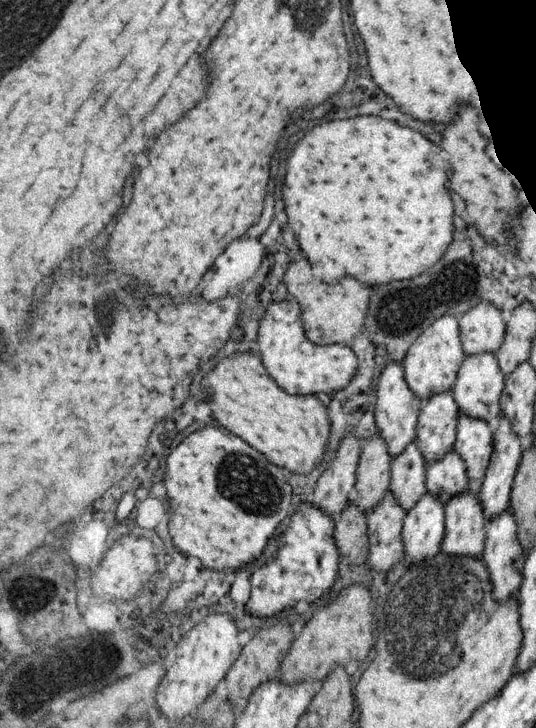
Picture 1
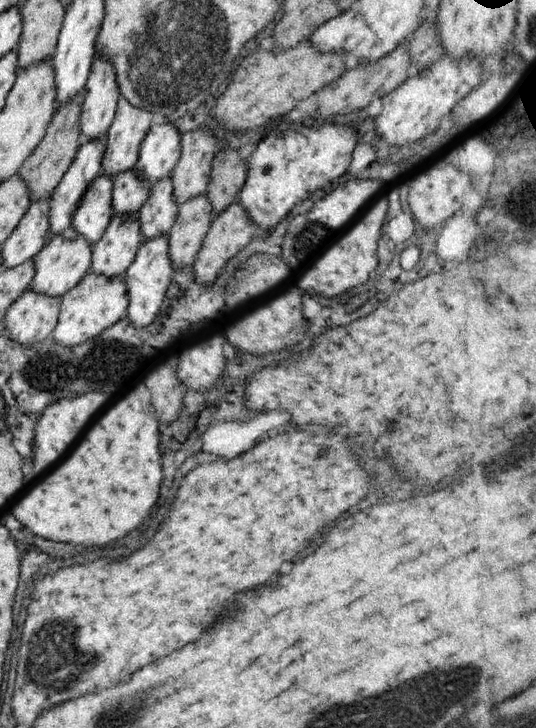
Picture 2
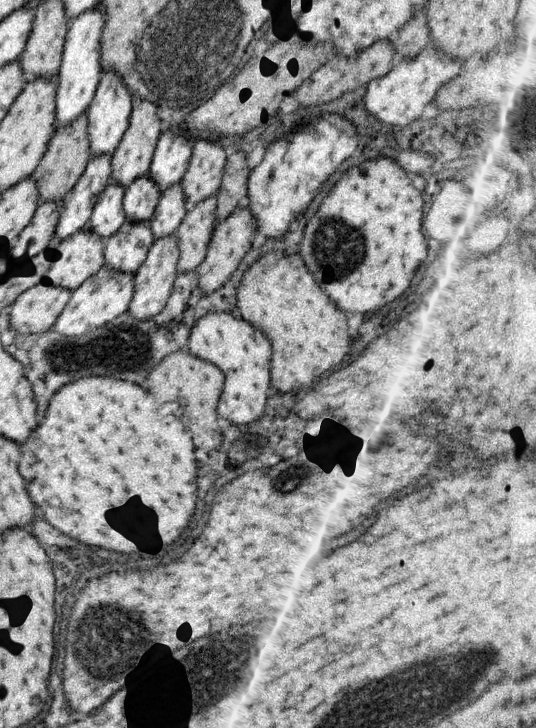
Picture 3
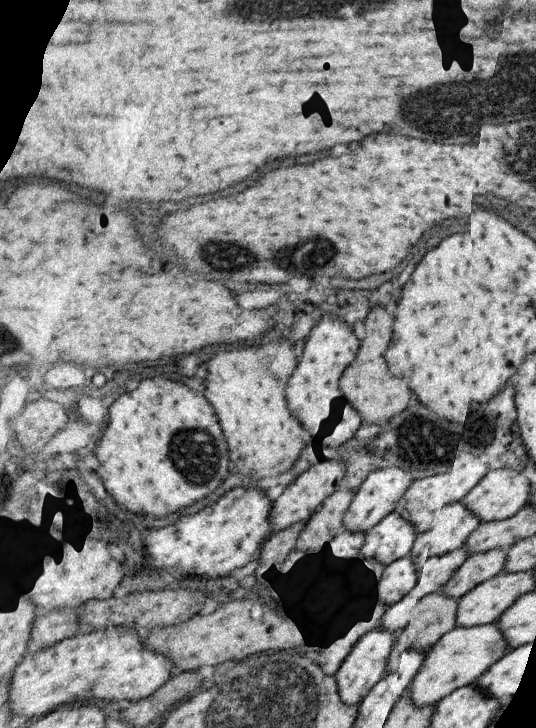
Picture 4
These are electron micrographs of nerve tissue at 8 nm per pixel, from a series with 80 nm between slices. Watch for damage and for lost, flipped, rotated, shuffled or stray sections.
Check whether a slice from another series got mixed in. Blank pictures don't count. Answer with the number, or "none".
none

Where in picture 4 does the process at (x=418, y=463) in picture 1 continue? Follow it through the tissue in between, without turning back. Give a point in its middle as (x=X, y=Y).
(x=346, y=548)

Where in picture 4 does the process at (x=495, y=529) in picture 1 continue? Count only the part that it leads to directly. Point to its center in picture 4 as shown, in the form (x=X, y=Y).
(x=366, y=664)

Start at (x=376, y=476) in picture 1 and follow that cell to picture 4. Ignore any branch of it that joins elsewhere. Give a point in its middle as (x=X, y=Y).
(x=327, y=521)

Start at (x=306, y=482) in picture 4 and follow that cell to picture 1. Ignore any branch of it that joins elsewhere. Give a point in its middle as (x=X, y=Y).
(x=330, y=496)

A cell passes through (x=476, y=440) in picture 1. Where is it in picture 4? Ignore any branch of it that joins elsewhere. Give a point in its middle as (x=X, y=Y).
(x=397, y=579)

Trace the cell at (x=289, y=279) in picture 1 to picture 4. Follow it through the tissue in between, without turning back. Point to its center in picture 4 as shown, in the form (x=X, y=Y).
(x=380, y=397)

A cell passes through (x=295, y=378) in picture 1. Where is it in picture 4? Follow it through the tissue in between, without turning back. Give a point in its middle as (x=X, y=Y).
(x=313, y=391)

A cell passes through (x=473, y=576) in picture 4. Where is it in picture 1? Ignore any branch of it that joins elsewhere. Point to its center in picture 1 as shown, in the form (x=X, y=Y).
(x=517, y=406)

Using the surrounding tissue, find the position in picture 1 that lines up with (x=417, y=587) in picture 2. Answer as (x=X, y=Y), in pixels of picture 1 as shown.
(x=19, y=189)

